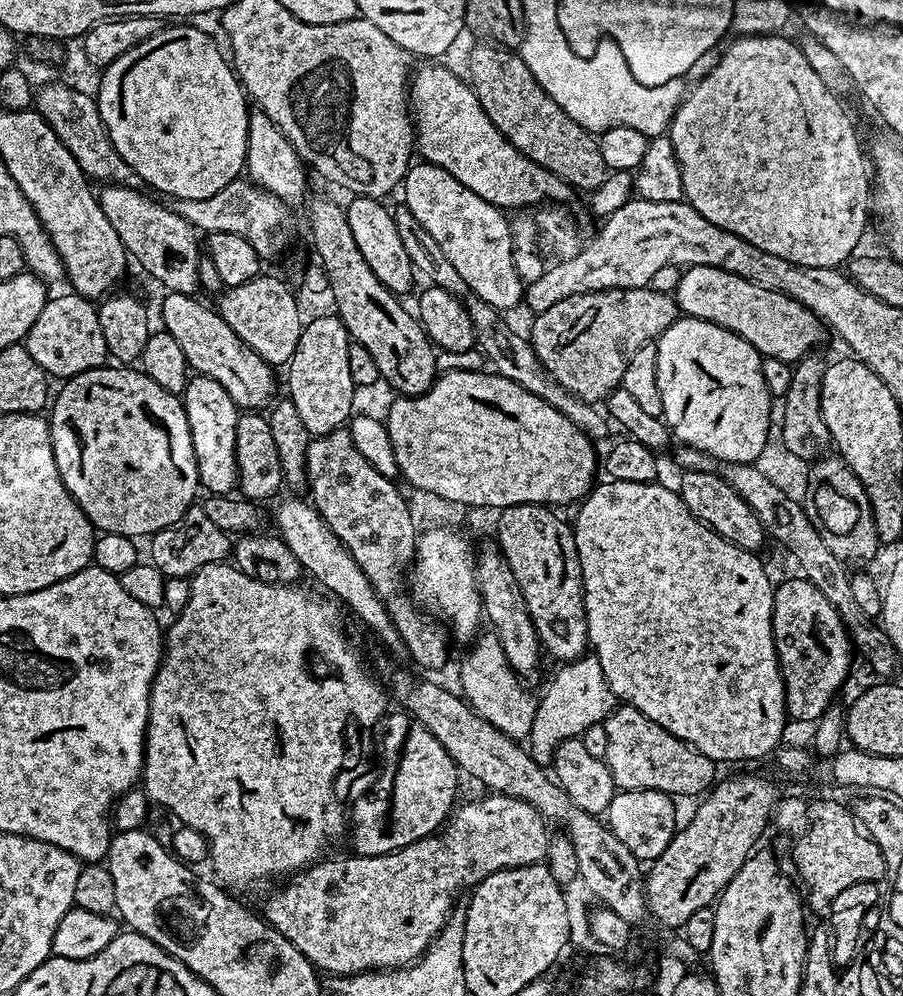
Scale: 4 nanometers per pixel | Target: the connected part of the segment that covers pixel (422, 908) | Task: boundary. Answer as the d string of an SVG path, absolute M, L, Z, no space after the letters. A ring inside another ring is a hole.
M488 794L485 800L472 800L458 808L449 815L438 834L399 848L397 852L381 856L348 854L348 857L340 856L337 860L324 858L309 864L295 873L281 892L269 894L262 909L264 919L295 946L313 968L321 973L329 972L332 978L411 965L440 935L452 915L452 899L463 888L471 889L490 873L503 868L520 868L524 864L539 864L542 860L545 825L538 809L525 800Z

